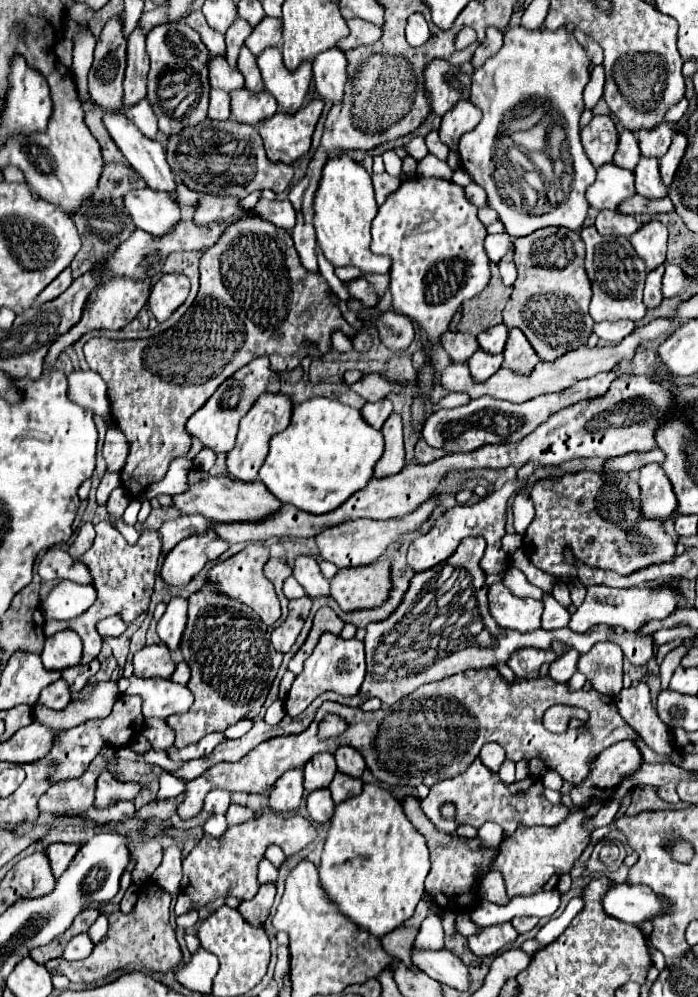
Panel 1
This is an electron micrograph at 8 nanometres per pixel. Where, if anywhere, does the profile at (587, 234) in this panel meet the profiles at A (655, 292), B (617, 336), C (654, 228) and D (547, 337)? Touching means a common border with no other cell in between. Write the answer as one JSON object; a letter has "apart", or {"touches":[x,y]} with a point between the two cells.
{"A":{"touches":[642,291]},"B":{"touches":[616,321]},"C":{"touches":[638,254]},"D":{"touches":[587,277]}}

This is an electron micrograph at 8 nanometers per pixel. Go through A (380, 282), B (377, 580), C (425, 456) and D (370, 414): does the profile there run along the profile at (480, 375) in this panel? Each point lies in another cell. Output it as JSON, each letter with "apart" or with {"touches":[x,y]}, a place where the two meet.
{"A":"apart","B":"apart","C":"apart","D":"apart"}

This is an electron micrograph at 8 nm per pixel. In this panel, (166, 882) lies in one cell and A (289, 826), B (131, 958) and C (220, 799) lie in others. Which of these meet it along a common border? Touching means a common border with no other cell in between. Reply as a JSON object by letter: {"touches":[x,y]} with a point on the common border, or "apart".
{"A":{"touches":[181,878]},"B":{"touches":[160,887]},"C":"apart"}

